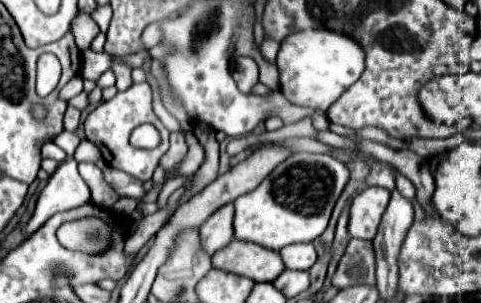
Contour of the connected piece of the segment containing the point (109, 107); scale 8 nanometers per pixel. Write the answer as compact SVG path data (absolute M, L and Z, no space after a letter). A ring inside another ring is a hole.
M134 83L130 89L118 93L114 99L104 101L94 111L90 111L84 121L84 133L86 133L86 139L96 143L96 147L100 149L102 157L106 159L106 163L110 167L130 173L132 177L136 177L140 181L152 179L152 173L154 173L160 157L168 151L168 135L170 135L152 109L152 93L150 93L148 83ZM142 123L152 123L160 131L162 141L156 149L134 149L130 145L130 133L134 131L134 127L138 127Z

